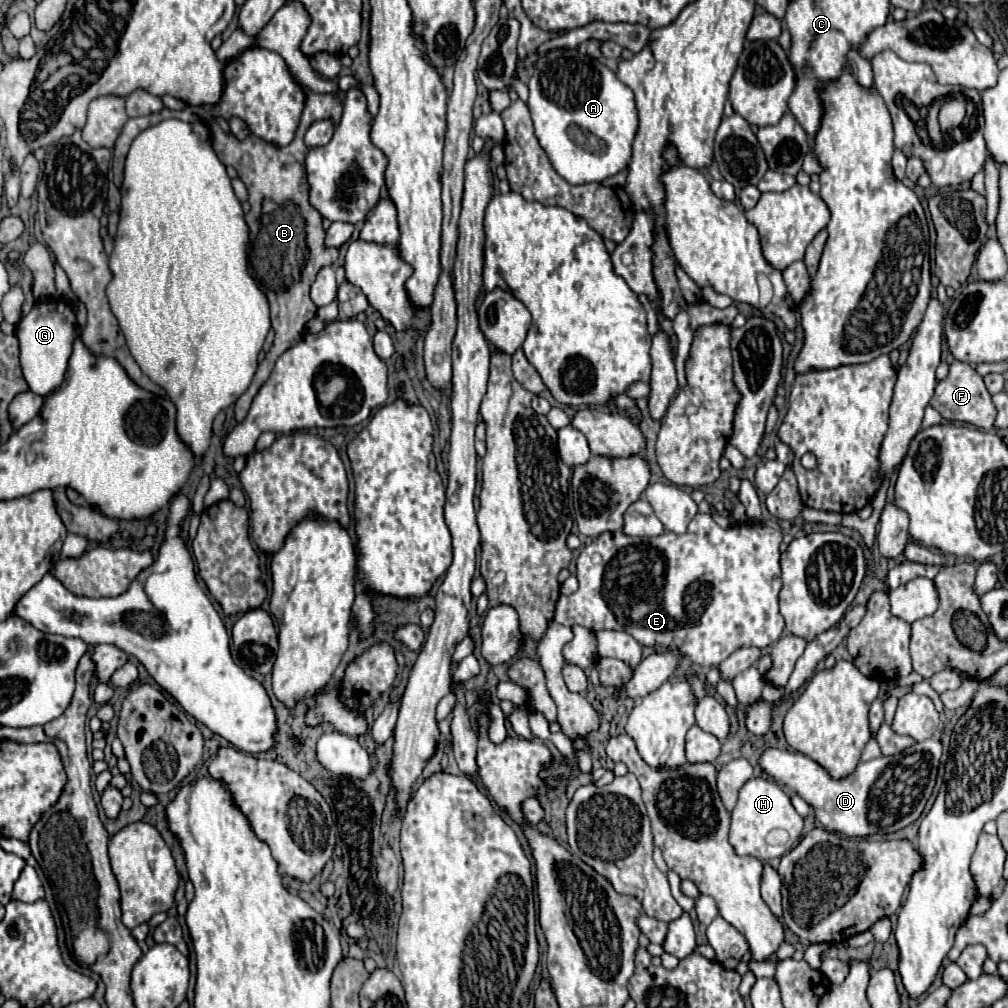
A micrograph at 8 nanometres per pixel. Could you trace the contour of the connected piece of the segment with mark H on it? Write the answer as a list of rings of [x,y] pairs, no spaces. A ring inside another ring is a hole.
[[[757,777],[757,779],[749,779],[741,787],[739,801],[731,813],[731,833],[729,833],[729,843],[737,855],[749,855],[759,861],[781,857],[799,841],[801,831],[803,831],[803,817],[793,809],[789,795],[775,781]],[[771,829],[787,831],[789,841],[785,845],[769,845],[767,835]]]

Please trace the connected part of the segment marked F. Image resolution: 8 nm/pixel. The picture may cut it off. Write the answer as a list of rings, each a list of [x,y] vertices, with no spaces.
[[[953,361],[947,379],[937,383],[935,395],[931,399],[931,407],[937,409],[941,413],[941,417],[947,421],[971,423],[971,425],[985,429],[985,431],[989,431],[993,427],[995,415],[997,415],[997,409],[995,409],[991,395],[983,383],[983,377],[975,371],[975,365],[969,365],[963,361]]]

